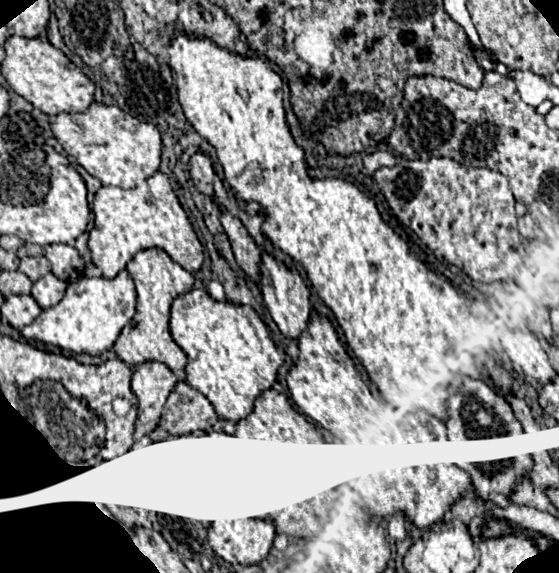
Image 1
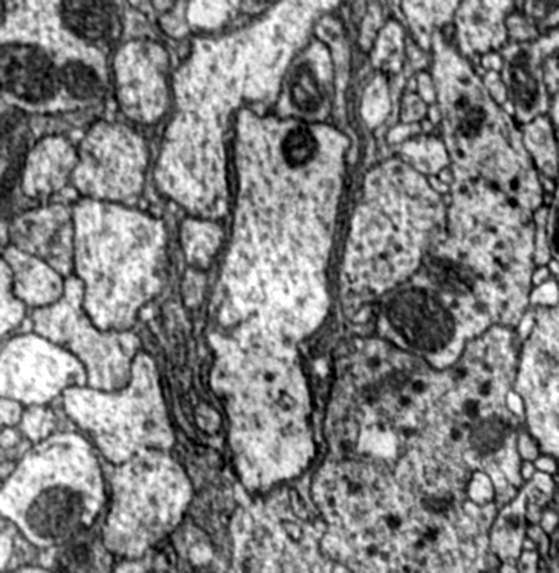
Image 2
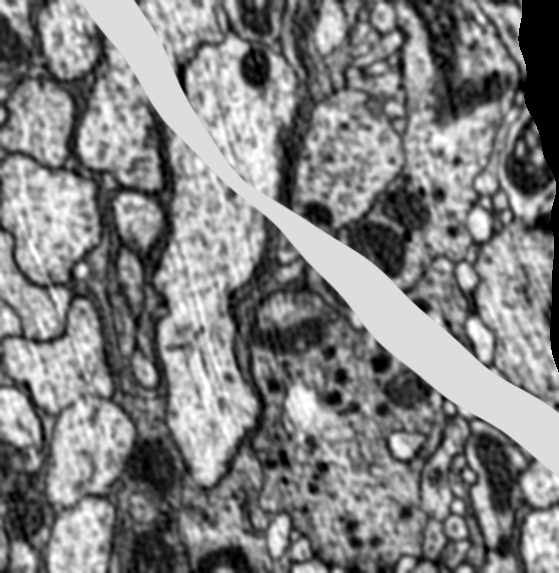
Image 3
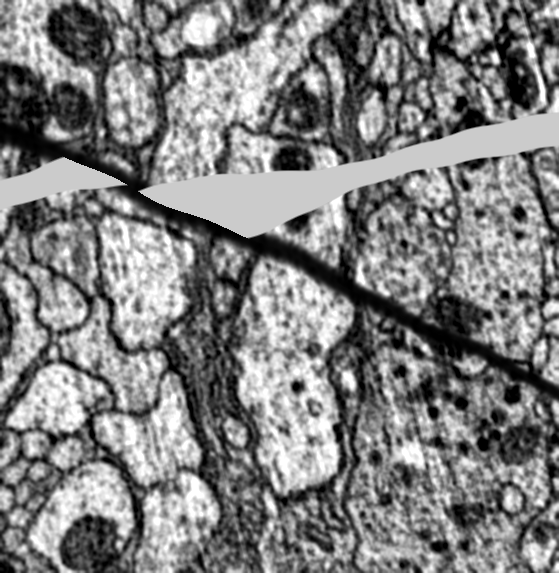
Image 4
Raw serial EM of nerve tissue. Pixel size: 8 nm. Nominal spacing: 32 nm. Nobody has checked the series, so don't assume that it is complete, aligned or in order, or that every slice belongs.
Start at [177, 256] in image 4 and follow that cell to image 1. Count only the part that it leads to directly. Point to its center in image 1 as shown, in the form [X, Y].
[232, 353]

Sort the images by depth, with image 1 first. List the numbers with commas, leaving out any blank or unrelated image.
1, 3, 2, 4

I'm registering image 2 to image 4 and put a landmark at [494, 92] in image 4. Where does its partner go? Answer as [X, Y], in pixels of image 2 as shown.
[496, 94]

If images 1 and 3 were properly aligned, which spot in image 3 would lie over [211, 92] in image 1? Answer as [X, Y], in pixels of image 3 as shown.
[202, 428]

